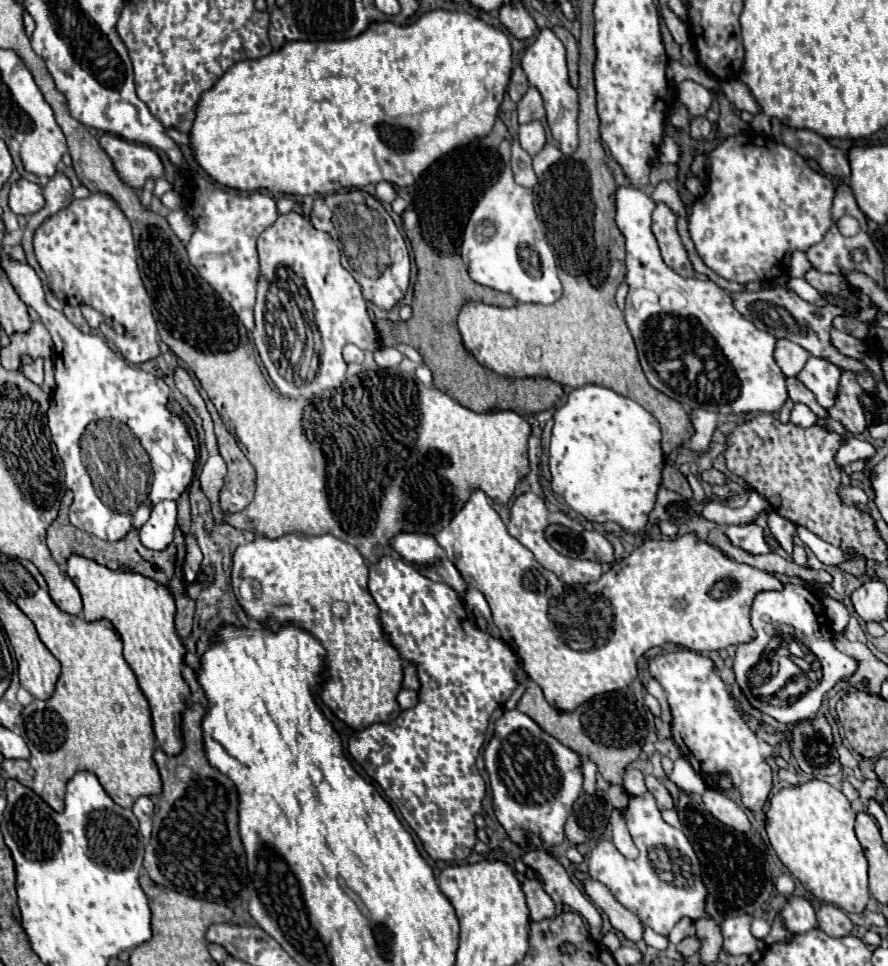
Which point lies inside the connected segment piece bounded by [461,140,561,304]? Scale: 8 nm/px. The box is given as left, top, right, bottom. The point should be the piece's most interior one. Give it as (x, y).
(504, 247)

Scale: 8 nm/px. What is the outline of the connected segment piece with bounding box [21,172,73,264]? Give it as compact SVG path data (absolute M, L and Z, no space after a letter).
M57 172L49 184L43 188L43 196L47 200L47 204L35 212L33 216L29 216L29 222L27 222L27 228L25 228L25 234L23 234L23 252L27 256L27 262L29 264L37 264L35 260L35 254L33 254L33 232L45 222L49 220L53 214L57 214L61 208L65 208L71 200L73 200L73 186L71 186L71 180L63 174L63 172Z

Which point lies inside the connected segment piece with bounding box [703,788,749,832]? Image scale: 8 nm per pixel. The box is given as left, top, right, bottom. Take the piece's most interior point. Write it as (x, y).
(719, 805)

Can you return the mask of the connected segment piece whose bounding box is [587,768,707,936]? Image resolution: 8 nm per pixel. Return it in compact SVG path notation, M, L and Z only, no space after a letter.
M627 770L623 786L629 794L629 806L623 810L627 828L639 848L639 856L634 860L626 859L617 850L612 840L601 840L589 856L589 874L591 878L603 882L617 902L627 910L635 912L643 924L655 930L661 936L669 936L679 918L689 916L693 920L705 916L703 904L707 890L699 876L699 860L687 840L687 836L665 824L661 820L659 808L655 806L653 796L643 784L643 774L639 770Z

